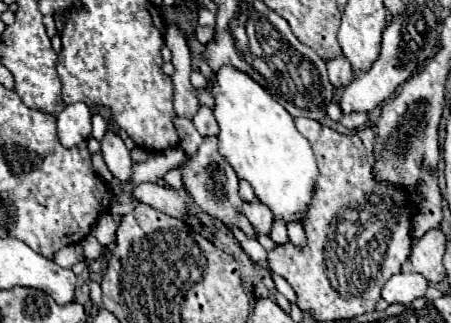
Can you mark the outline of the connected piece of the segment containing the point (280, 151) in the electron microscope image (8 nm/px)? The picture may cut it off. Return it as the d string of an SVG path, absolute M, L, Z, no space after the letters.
M221 66L213 76L215 76L215 82L211 86L211 94L215 98L213 112L219 122L219 152L221 152L221 156L233 166L233 170L237 172L239 178L247 180L253 186L257 198L273 210L273 216L281 218L287 224L293 220L301 222L305 216L305 210L309 206L315 180L317 180L315 156L311 152L309 142L295 128L293 116L249 74L237 70L233 66Z

